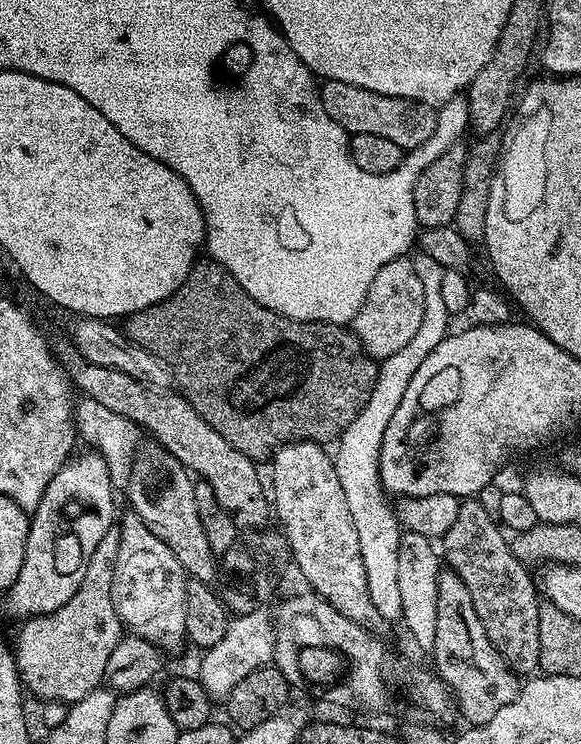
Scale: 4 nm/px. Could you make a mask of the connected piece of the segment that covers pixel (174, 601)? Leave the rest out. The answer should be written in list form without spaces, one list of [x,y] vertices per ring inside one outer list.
[[[125,512],[124,521],[122,516],[118,524],[120,541],[110,582],[110,598],[121,625],[131,635],[156,644],[171,654],[175,648],[186,644],[186,573],[178,558],[174,558],[174,550],[170,550],[158,534],[150,534],[138,513]]]

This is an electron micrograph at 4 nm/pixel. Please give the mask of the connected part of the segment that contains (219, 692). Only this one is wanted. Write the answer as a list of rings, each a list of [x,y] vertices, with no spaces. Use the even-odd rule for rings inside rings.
[[[261,610],[236,616],[229,623],[226,634],[222,634],[220,641],[201,655],[204,657],[200,660],[198,679],[209,696],[227,698],[238,682],[246,678],[251,671],[273,663],[276,633],[273,617],[266,613],[267,611]]]

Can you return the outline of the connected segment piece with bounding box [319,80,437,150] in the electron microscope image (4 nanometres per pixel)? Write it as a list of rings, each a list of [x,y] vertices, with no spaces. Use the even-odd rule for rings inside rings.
[[[324,80],[319,85],[319,90],[326,114],[349,134],[378,134],[403,150],[422,146],[422,142],[426,142],[430,134],[434,134],[437,113],[427,104],[386,94],[374,94],[374,90],[362,90],[362,86],[350,86],[337,80]]]

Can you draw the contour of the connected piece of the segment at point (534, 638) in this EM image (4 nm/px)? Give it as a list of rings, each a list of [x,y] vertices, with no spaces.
[[[476,498],[465,499],[454,526],[442,537],[442,556],[447,567],[466,582],[470,602],[474,602],[474,610],[500,657],[513,672],[532,674],[540,666],[538,614],[542,600],[533,577],[528,577],[529,569],[513,554],[503,535],[501,525],[486,514]]]

